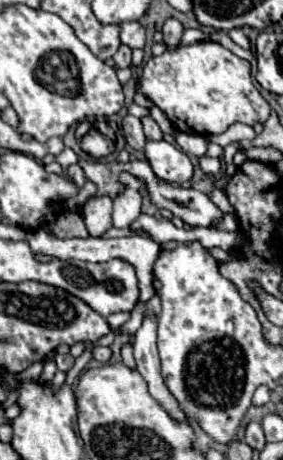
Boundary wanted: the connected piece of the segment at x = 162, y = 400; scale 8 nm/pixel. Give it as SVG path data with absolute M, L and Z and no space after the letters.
M156 317L144 319L142 327L134 335L134 359L138 365L138 373L146 379L150 395L168 411L174 421L186 423L186 415L180 409L178 401L172 397L168 387L164 385L160 373L160 357L156 349Z

